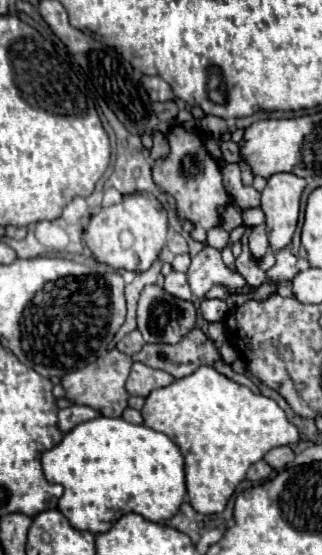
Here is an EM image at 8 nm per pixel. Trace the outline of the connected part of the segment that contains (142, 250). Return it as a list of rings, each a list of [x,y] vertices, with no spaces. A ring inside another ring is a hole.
[[[130,194],[124,196],[122,202],[114,206],[100,208],[88,224],[88,230],[84,234],[86,246],[92,250],[98,262],[108,264],[110,268],[124,268],[142,272],[152,266],[152,262],[158,258],[160,250],[166,244],[168,234],[168,214],[162,208],[162,204],[144,194]]]

